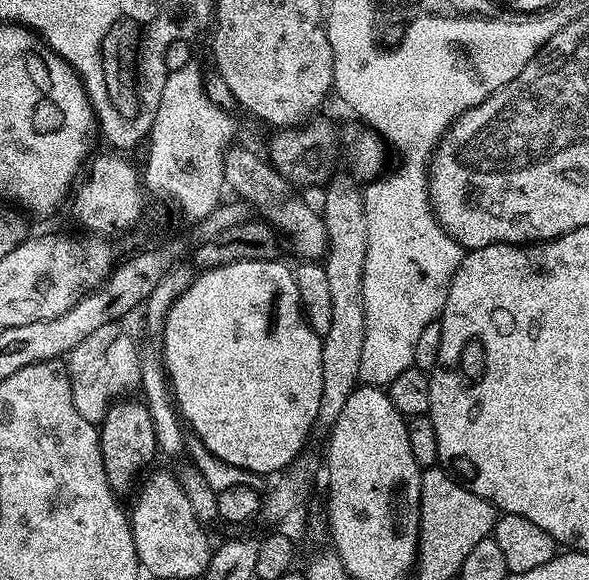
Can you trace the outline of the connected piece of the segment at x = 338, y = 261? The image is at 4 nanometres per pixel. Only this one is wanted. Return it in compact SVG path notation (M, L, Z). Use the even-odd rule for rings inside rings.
M350 175L337 176L332 180L321 205L321 213L327 234L323 265L330 285L332 323L329 332L322 337L322 394L316 425L329 430L358 385L361 352L364 351L363 274L365 252L368 250L368 224L365 223L362 189Z

